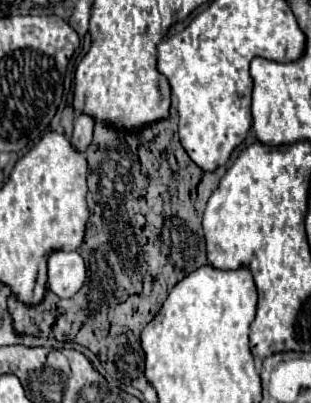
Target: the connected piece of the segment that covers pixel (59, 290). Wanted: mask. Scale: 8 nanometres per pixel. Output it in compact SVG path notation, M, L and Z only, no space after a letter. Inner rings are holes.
M57 250L49 256L49 290L59 298L71 298L83 286L85 272L85 262L79 252Z

